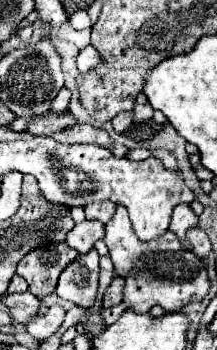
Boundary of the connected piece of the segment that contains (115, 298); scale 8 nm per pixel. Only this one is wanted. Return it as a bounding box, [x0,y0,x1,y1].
[103,278,125,308]

